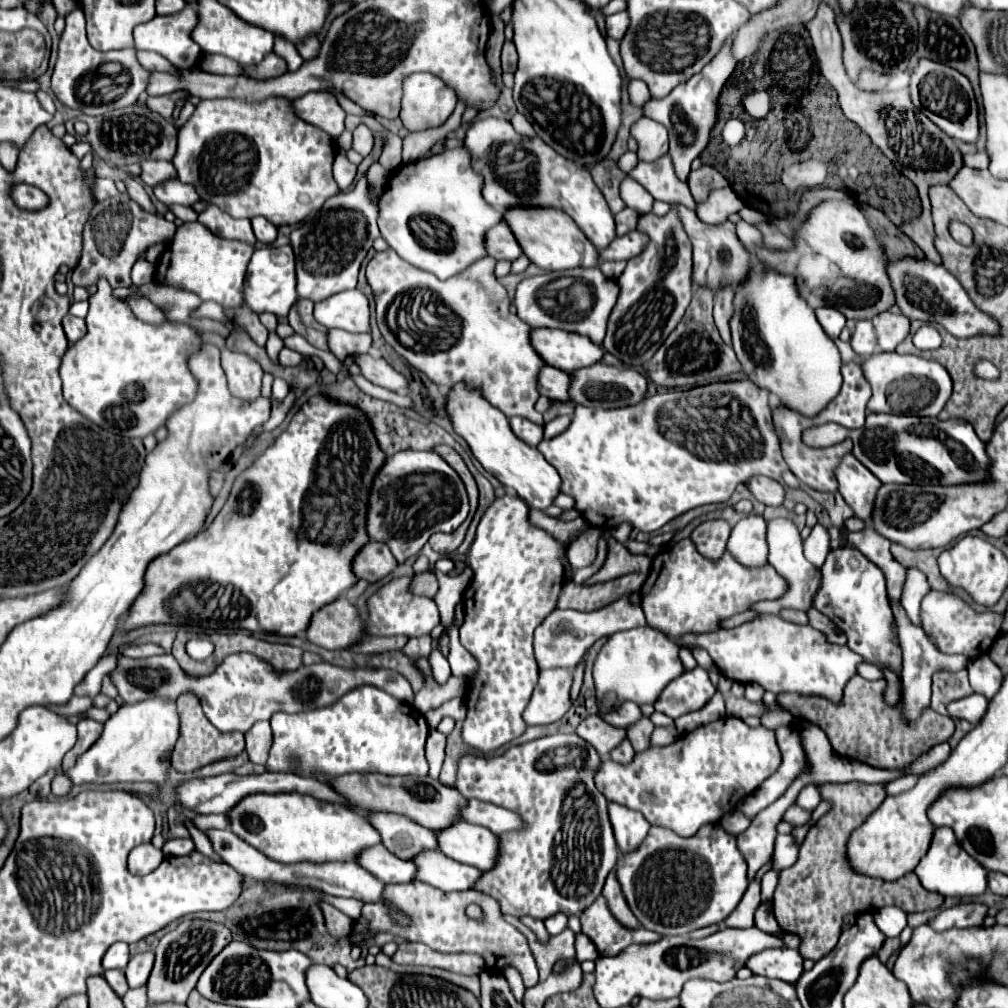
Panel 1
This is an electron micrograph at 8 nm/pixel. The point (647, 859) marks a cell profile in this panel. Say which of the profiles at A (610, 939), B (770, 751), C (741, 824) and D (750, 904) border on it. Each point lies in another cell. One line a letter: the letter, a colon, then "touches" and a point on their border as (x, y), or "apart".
A: touches (651, 929)
B: touches (679, 834)
C: touches (726, 830)
D: touches (737, 903)

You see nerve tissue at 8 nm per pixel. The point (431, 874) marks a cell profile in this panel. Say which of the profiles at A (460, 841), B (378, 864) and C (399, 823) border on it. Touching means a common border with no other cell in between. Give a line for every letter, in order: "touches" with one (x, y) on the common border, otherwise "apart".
A: touches (460, 862)
B: touches (418, 868)
C: touches (424, 851)

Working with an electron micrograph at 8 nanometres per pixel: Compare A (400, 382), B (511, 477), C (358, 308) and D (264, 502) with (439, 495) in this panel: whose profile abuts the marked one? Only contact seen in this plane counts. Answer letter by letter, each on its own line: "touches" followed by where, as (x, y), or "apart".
A: apart
B: apart
C: apart
D: touches (370, 496)

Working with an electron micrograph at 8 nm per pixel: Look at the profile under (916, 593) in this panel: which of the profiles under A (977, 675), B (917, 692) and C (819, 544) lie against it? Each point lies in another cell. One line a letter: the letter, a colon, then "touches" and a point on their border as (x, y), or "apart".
A: apart
B: touches (907, 617)
C: apart

